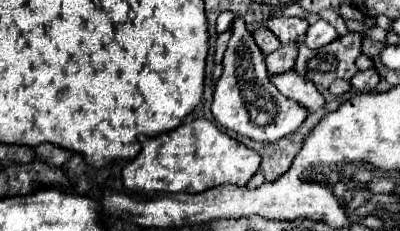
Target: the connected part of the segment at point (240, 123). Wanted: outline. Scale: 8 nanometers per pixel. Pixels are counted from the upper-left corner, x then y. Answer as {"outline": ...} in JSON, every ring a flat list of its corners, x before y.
{"outline":[[234,18,230,26,230,42,224,52,222,66,224,72,216,84,214,102,212,102,214,122,220,128,234,130,240,136,248,136,258,142,278,142,280,138,286,138,288,134,296,132,298,126,306,120,308,110,304,110,300,104,292,102,290,98,284,98,276,90,276,86,268,82,264,54,260,52,258,44,252,38,252,32,248,32,242,18]]}

